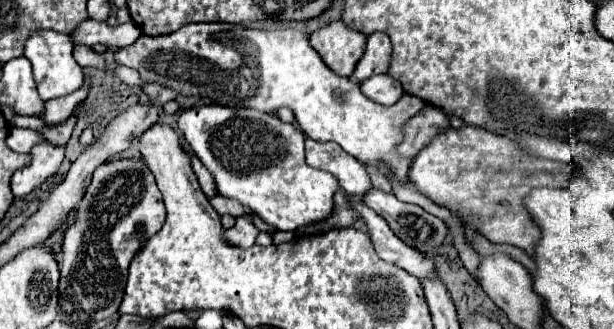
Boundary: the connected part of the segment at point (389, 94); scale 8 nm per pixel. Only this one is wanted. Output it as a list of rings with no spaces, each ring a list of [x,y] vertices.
[[[377,74],[367,78],[365,82],[361,82],[361,92],[383,106],[393,106],[405,94],[401,84],[389,74]]]

